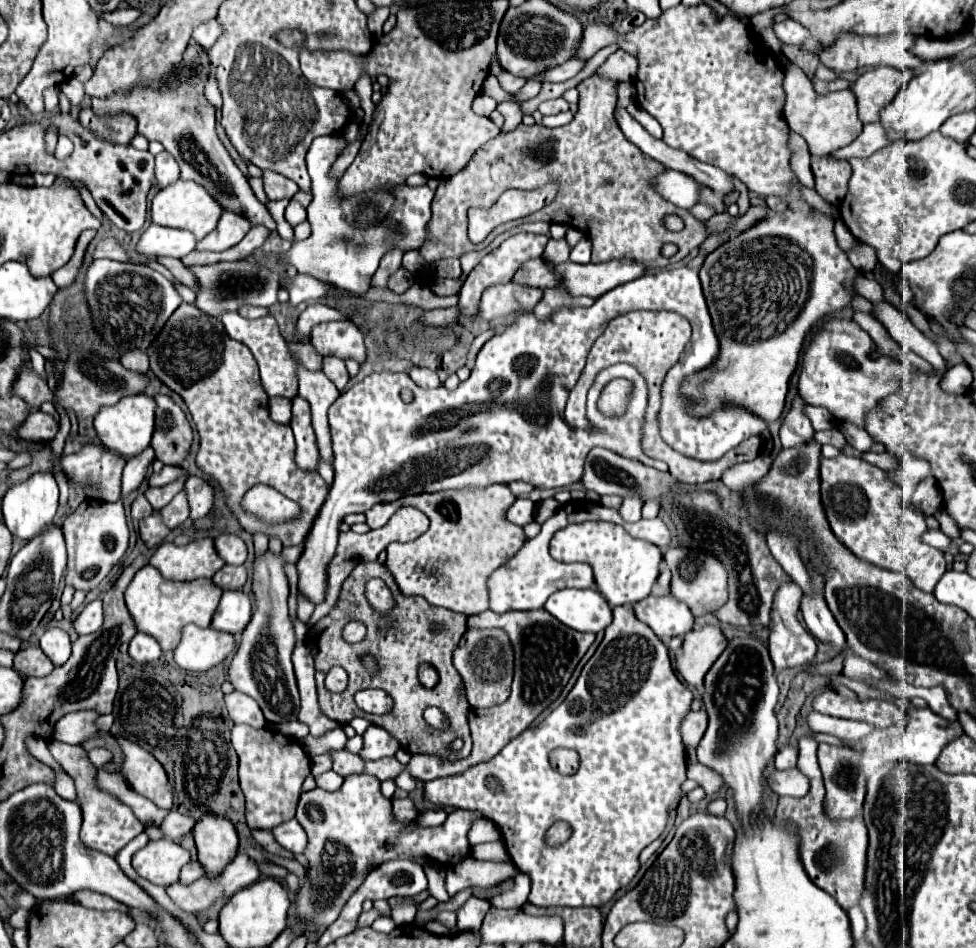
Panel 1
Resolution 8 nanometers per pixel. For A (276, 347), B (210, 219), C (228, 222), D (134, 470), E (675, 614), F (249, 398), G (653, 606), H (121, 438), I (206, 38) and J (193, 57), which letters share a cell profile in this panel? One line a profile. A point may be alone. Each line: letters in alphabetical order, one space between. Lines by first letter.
A
B
C
D
E G
F
H
I
J

